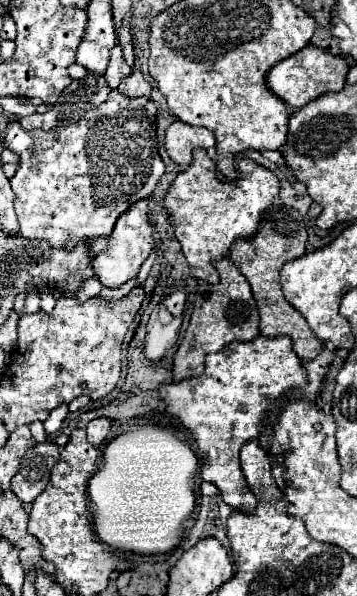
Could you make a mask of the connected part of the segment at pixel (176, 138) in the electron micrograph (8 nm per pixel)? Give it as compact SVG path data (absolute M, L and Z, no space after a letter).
M180 120L172 122L166 128L166 136L164 136L164 146L168 156L180 166L190 164L194 148L210 148L214 144L216 144L216 138L208 128L188 126Z

